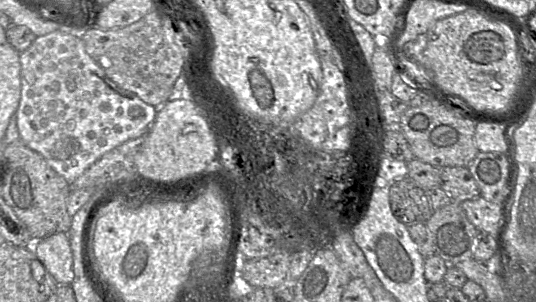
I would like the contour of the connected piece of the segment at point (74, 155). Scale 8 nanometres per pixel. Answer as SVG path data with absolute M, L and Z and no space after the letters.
M59 29L49 34L38 36L32 44L20 53L21 64L21 97L16 111L17 127L20 139L32 150L41 154L48 165L70 184L79 177L90 165L103 154L126 142L127 140L145 135L154 122L157 108L142 101L136 94L120 88L107 77L104 70L86 52L81 36L61 32Z

